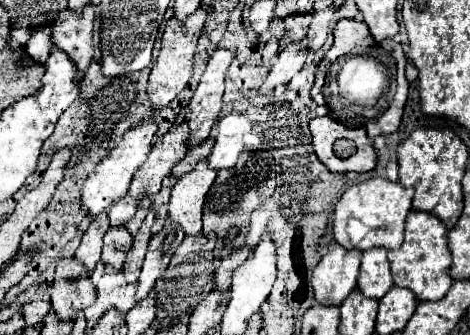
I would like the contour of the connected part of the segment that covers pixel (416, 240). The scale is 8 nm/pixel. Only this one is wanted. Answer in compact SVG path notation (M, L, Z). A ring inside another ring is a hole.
M411 209L407 215L405 241L399 249L389 251L389 263L391 263L393 283L397 287L411 289L419 301L441 299L453 283L453 277L449 275L451 253L447 249L447 229L445 229L443 221L427 211Z

